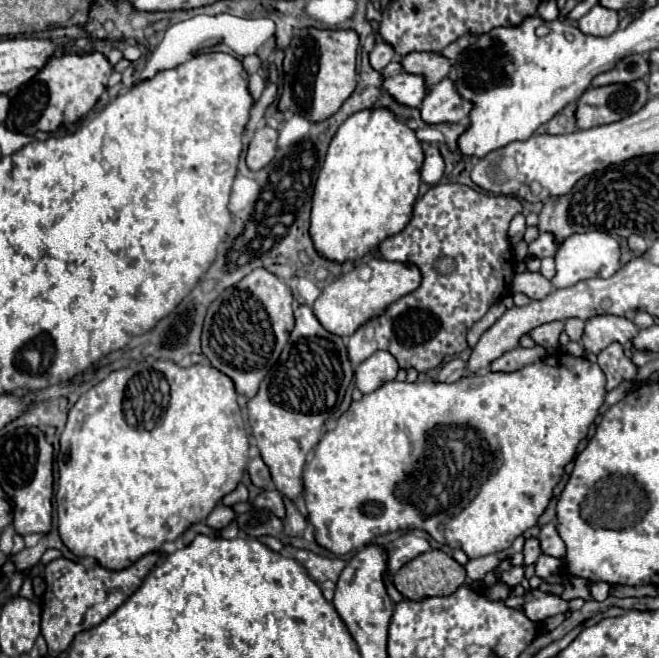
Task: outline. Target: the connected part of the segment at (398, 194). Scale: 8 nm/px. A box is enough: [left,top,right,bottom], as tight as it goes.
[310,109,422,263]

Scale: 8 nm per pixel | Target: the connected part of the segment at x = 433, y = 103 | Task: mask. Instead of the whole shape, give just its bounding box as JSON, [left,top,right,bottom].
[420,79,472,125]

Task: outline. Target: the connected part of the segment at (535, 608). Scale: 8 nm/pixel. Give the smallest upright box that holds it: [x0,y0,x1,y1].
[524,589,584,621]

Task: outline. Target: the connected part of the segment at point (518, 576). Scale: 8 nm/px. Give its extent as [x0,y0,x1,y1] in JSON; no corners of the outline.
[502,565,526,587]

